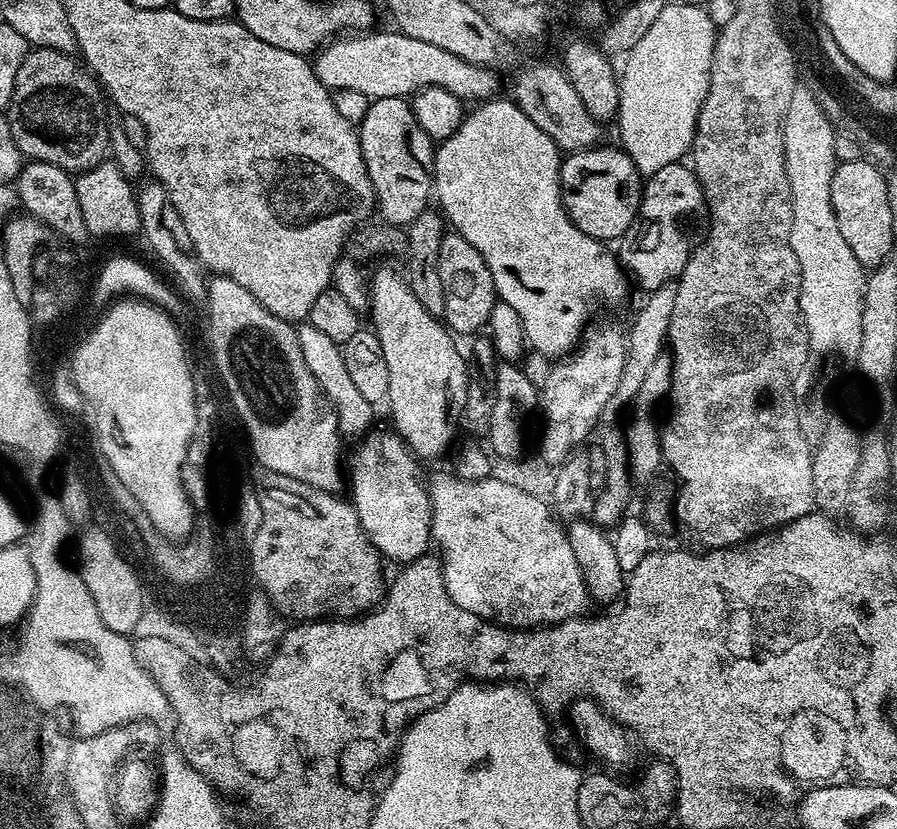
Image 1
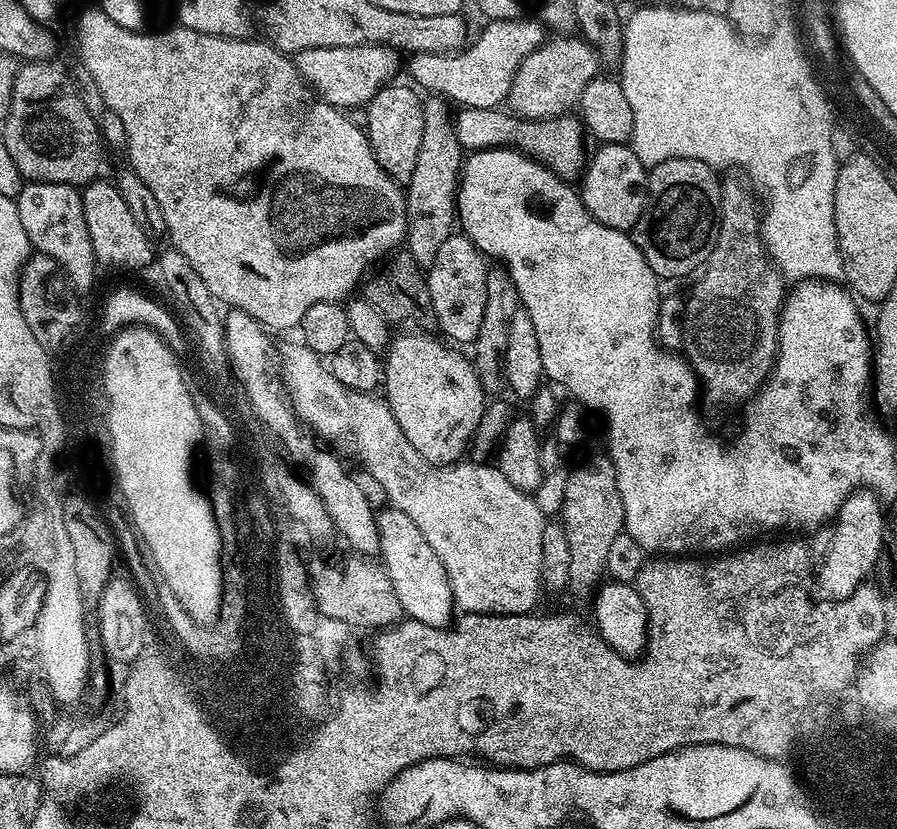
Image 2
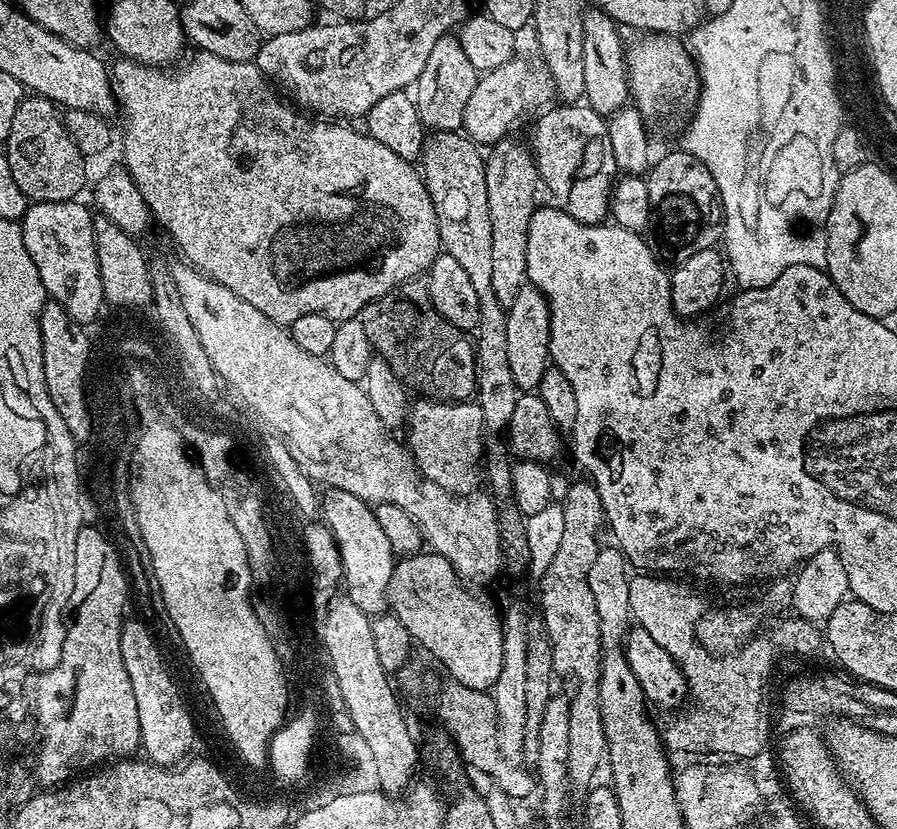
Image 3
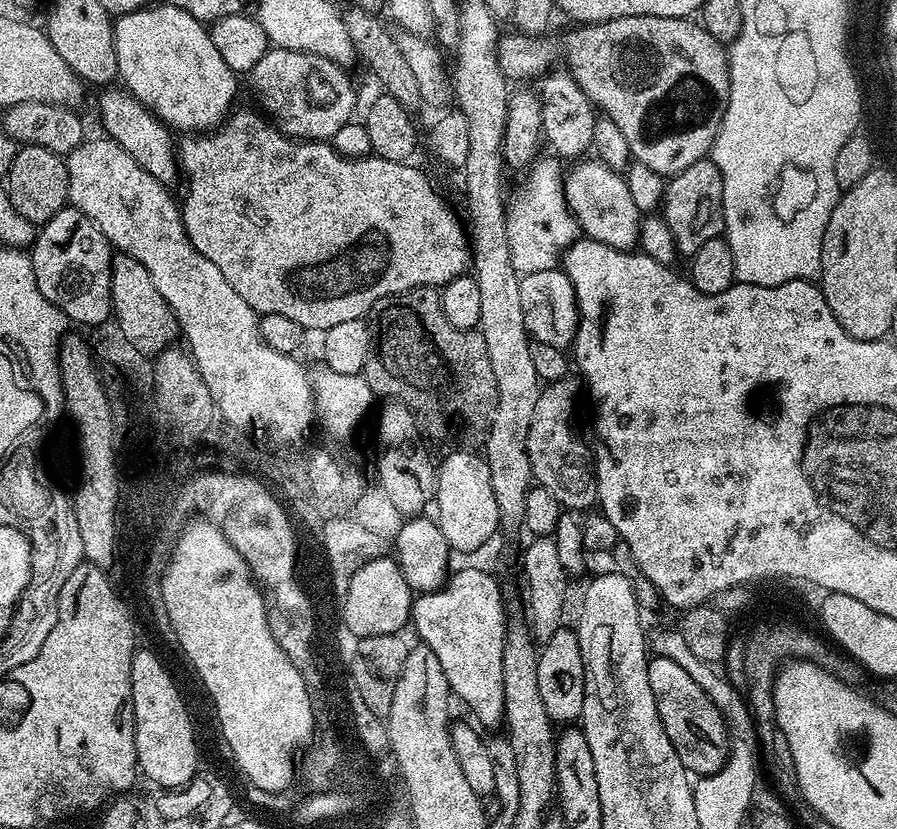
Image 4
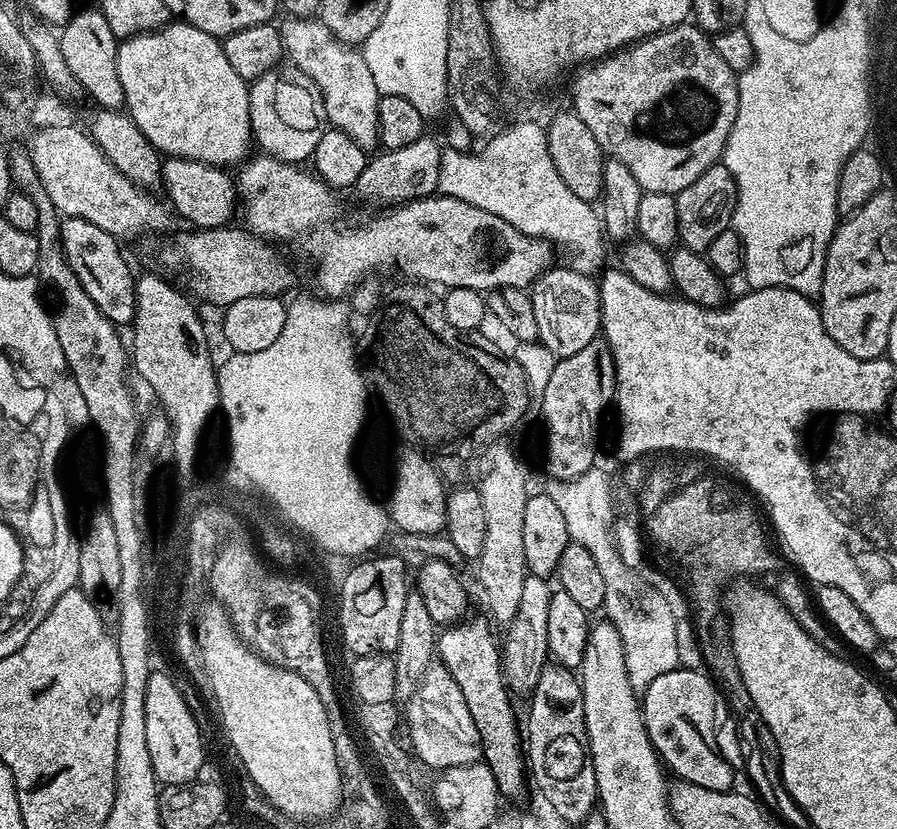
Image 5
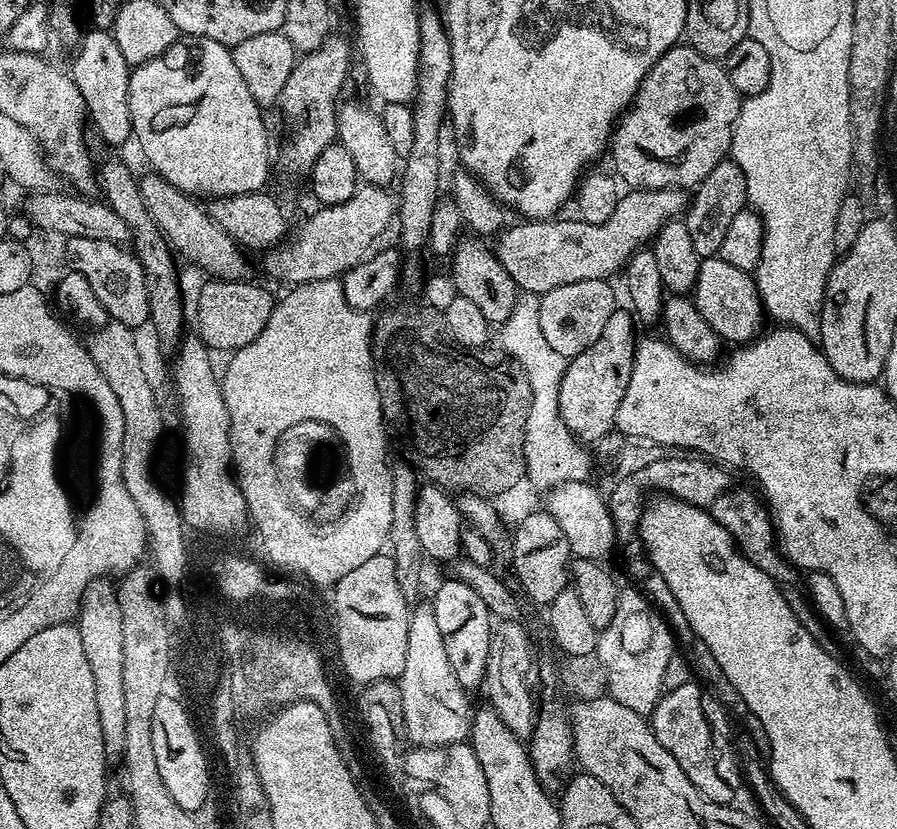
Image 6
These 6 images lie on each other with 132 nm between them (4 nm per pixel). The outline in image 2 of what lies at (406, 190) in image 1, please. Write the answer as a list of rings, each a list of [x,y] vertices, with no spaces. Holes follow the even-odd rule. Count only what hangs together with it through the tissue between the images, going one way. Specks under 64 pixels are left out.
[[[398,83],[385,84],[366,105],[366,131],[370,146],[374,150],[374,158],[380,163],[385,174],[397,182],[406,182],[414,174],[414,164],[418,162],[418,152],[422,150],[424,100],[411,83]]]

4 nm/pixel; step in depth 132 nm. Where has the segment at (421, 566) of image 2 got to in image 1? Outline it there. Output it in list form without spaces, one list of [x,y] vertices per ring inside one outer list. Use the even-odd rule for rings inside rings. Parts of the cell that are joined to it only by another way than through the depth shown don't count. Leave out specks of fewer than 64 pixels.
[[[369,431],[355,445],[350,503],[377,553],[385,561],[397,560],[397,565],[403,566],[425,555],[428,544],[433,543],[432,497],[428,495],[425,477],[420,477],[421,461],[416,453],[395,431],[376,431]]]

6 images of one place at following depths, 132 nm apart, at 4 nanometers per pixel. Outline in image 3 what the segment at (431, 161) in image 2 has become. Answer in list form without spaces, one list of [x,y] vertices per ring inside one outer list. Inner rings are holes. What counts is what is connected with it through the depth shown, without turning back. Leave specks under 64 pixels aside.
[[[447,34],[438,39],[414,85],[418,118],[425,129],[433,133],[457,131],[463,125],[466,102],[470,102],[470,94],[474,94],[477,79],[476,67],[471,64],[470,58],[466,58],[466,50],[462,50],[459,35]]]

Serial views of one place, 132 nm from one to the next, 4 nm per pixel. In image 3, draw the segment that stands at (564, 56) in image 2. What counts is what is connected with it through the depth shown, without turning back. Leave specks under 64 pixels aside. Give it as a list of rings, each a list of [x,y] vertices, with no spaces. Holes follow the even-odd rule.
[[[513,58],[492,72],[483,73],[477,79],[474,94],[470,94],[470,102],[466,102],[462,125],[467,137],[476,145],[491,146],[505,139],[511,133],[508,131],[523,118],[524,108],[532,112],[535,108],[543,109],[553,103],[557,93],[547,66],[539,59],[520,59]]]

